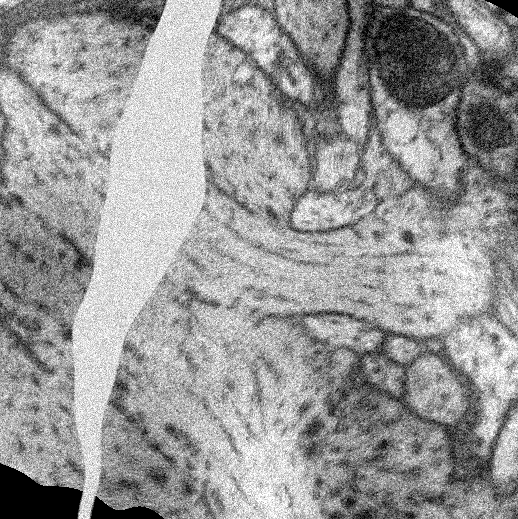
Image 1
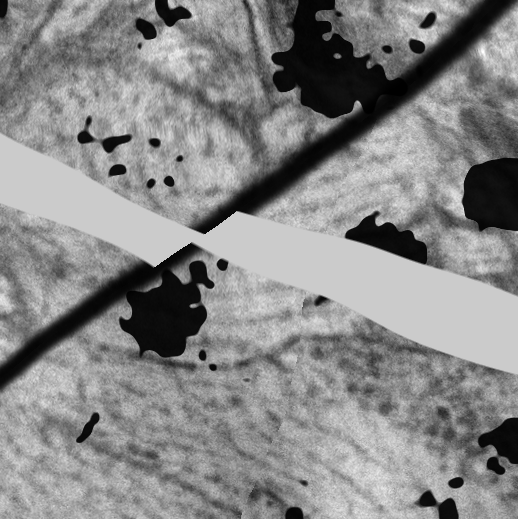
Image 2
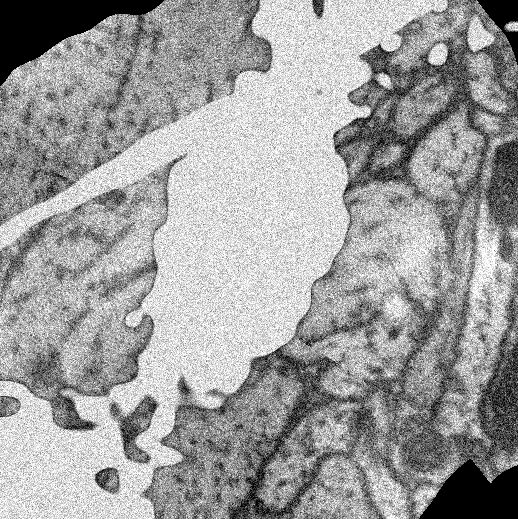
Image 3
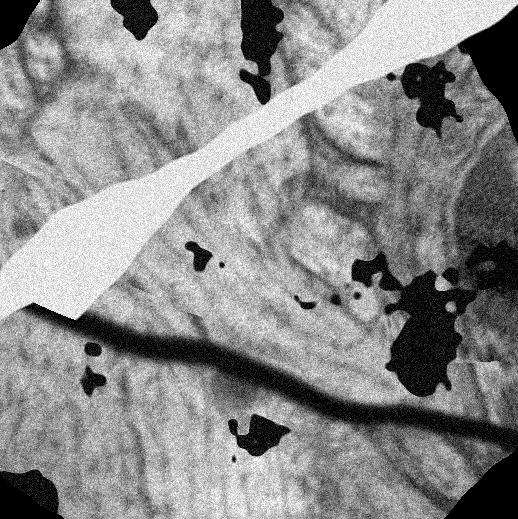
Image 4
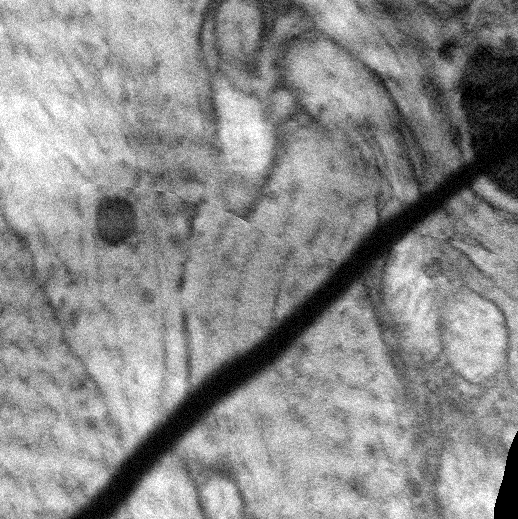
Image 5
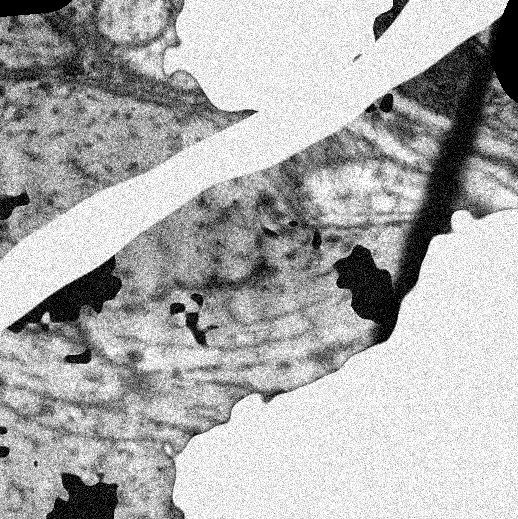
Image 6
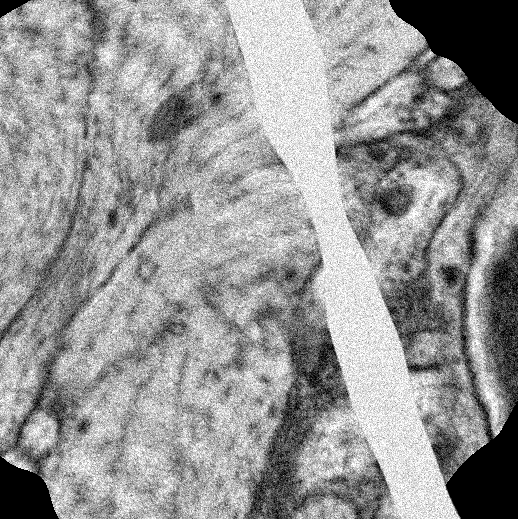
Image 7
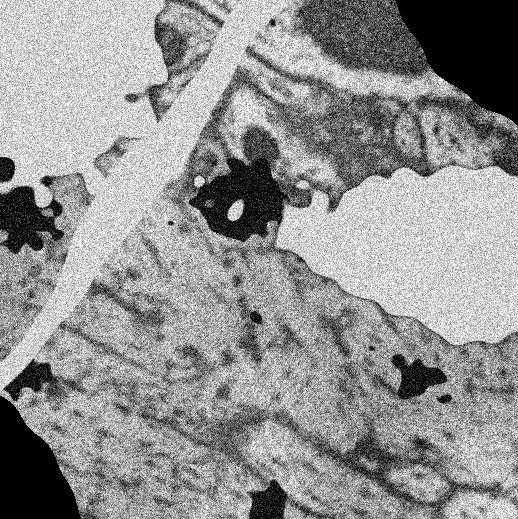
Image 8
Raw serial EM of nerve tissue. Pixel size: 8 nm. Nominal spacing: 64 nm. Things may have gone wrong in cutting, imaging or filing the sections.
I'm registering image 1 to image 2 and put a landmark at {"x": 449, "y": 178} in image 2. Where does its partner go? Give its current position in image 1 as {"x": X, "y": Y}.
{"x": 466, "y": 315}

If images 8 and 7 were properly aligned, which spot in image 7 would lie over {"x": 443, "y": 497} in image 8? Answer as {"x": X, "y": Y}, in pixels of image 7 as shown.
{"x": 27, "y": 446}

